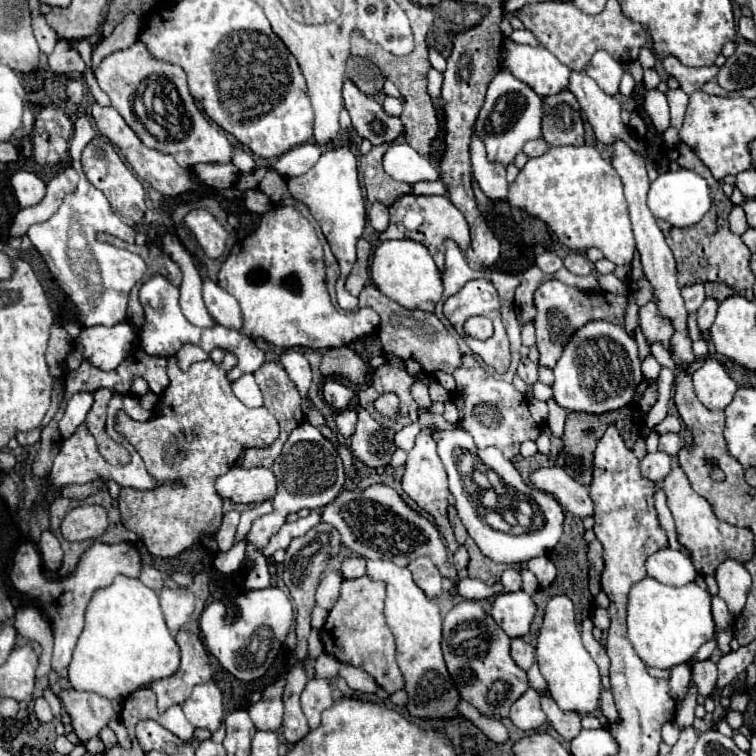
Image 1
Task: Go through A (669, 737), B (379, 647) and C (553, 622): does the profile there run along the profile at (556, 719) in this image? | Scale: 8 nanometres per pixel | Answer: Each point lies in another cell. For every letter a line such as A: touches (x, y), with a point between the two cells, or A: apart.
A: apart
B: apart
C: touches (561, 708)

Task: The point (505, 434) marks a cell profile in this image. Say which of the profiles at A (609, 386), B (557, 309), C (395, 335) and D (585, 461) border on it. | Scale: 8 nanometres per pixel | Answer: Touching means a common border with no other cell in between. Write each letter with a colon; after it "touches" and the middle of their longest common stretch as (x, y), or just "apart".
A: apart
B: apart
C: touches (459, 366)
D: apart

